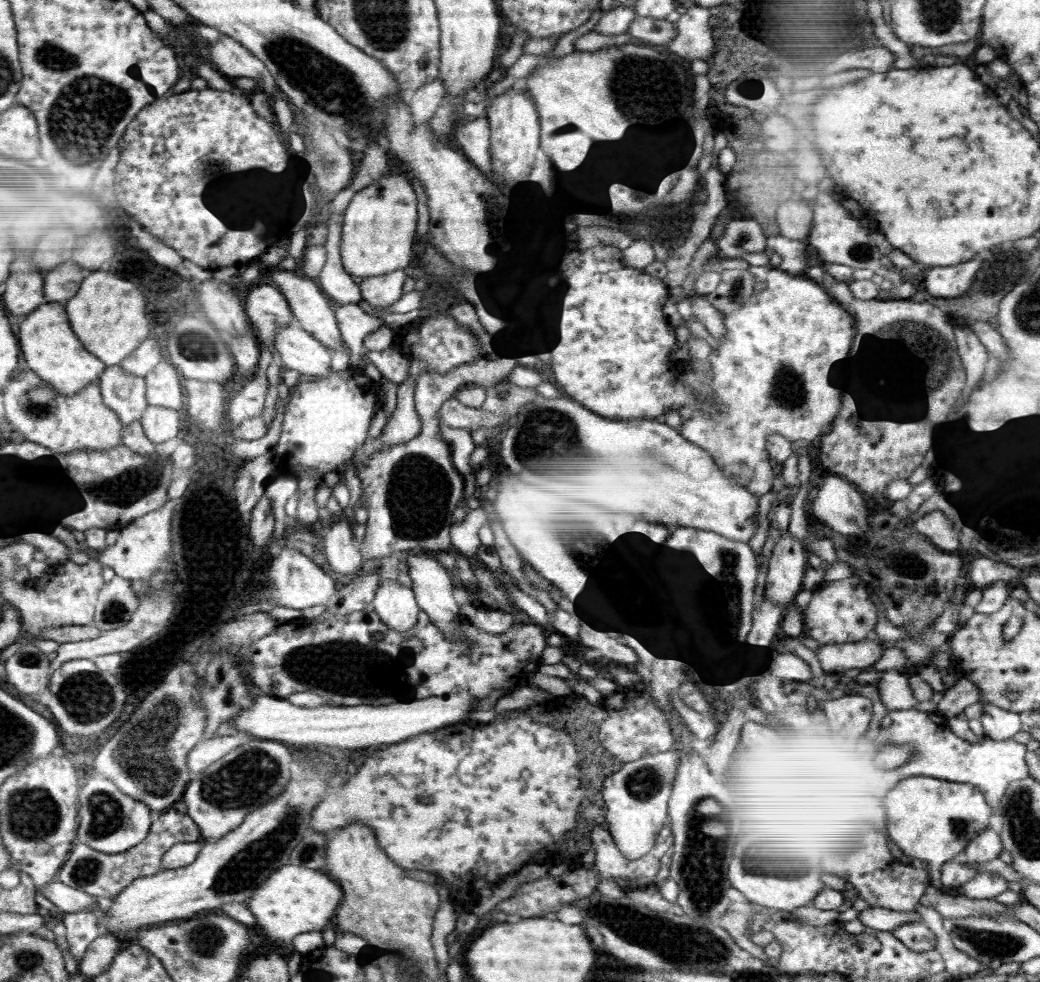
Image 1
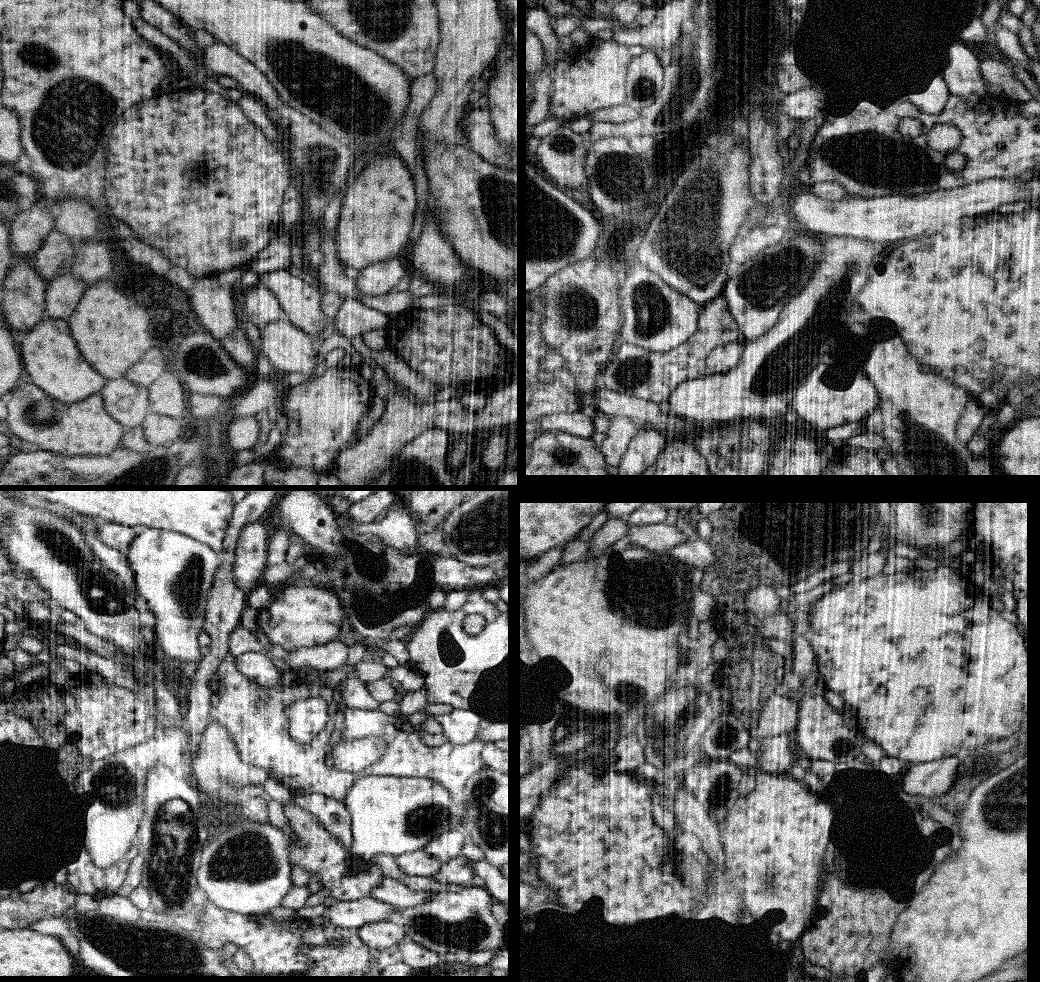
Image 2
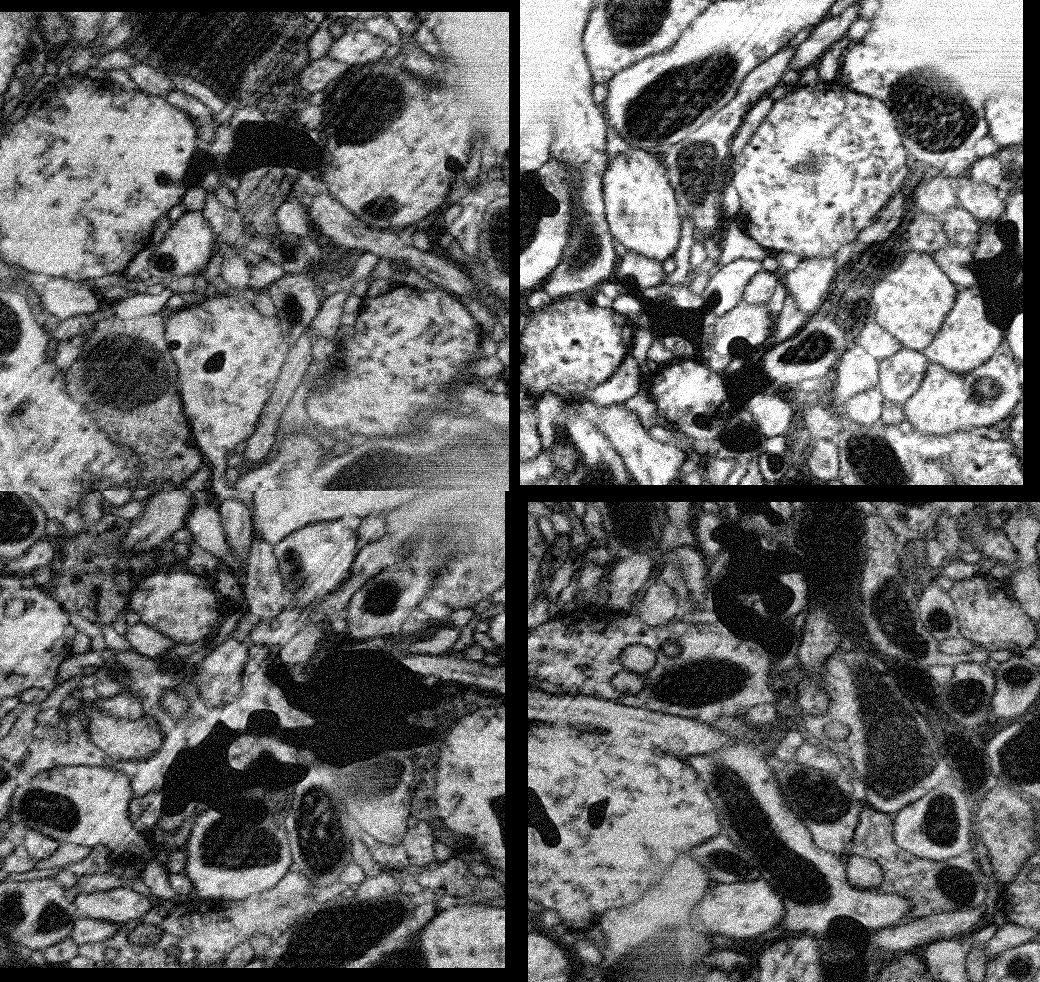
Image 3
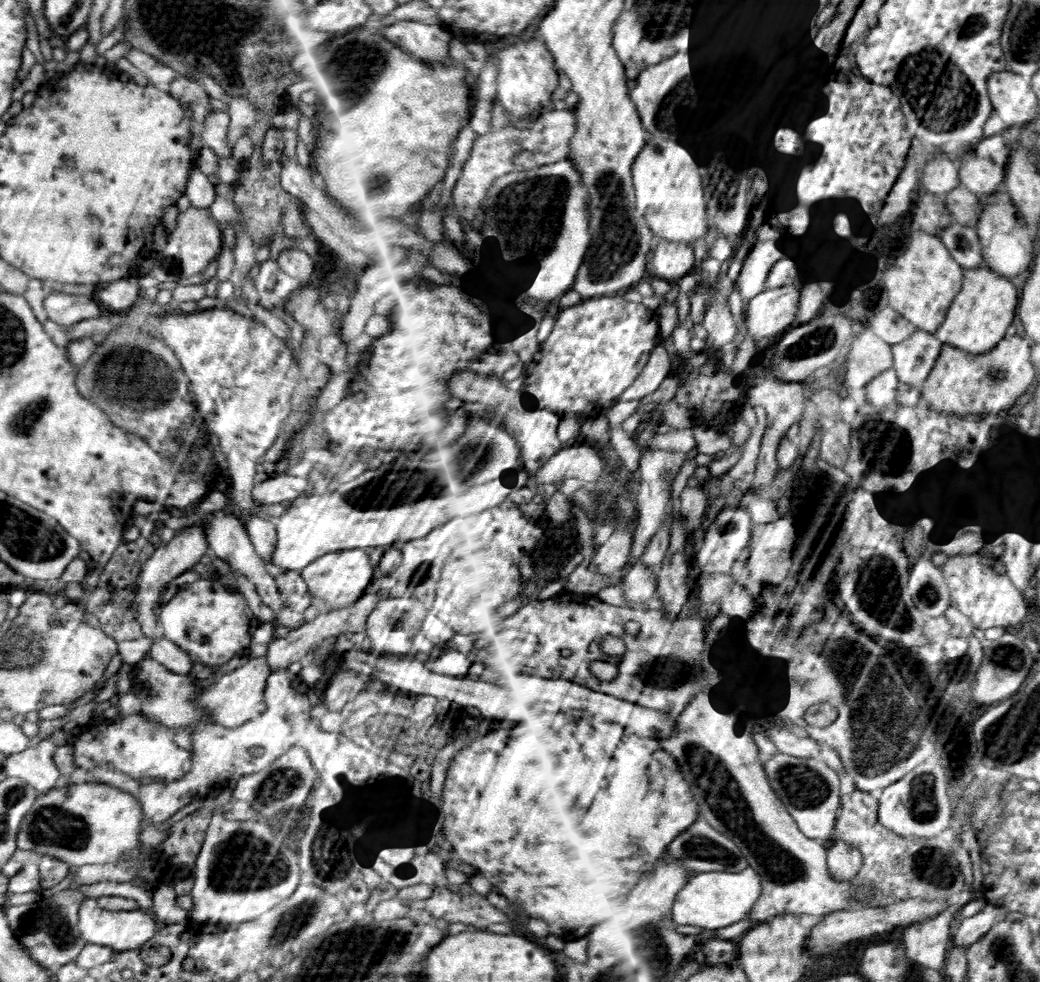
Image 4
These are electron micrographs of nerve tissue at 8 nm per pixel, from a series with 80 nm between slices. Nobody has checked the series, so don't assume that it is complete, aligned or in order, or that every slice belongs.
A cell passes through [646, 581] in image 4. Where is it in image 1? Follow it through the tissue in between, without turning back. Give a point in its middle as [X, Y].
[395, 606]

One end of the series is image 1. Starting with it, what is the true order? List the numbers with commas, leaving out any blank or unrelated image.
1, 2, 3, 4

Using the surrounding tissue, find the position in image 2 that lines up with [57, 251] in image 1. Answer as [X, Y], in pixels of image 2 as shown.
[55, 269]

